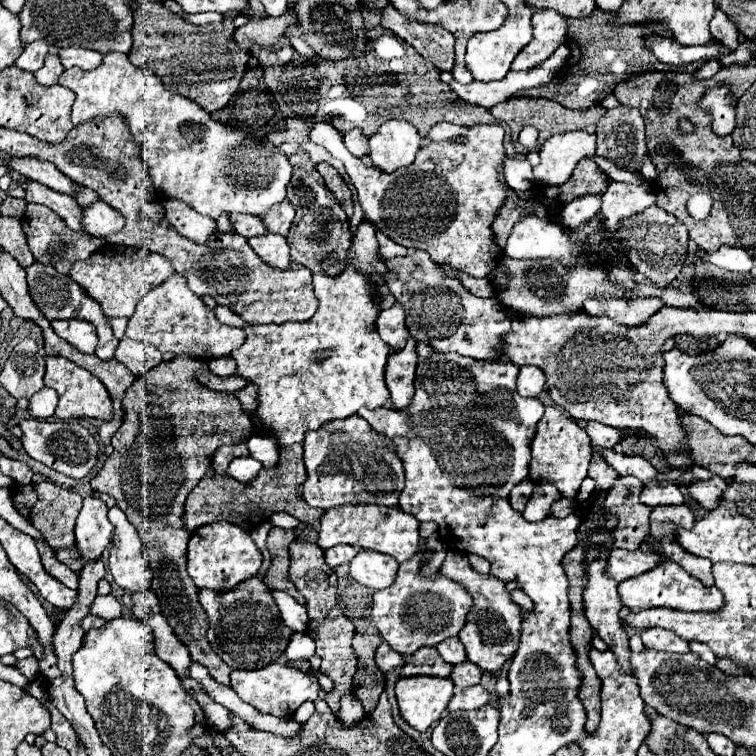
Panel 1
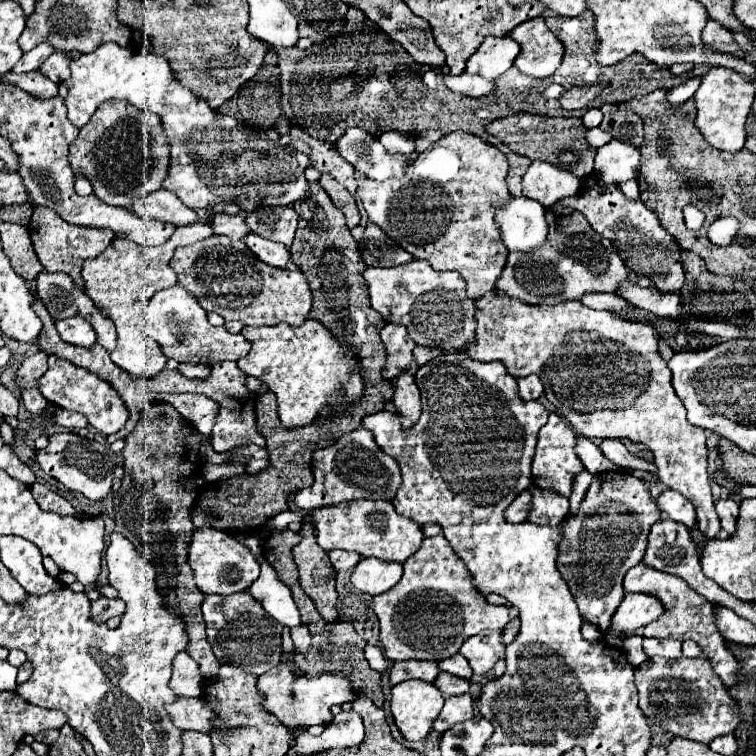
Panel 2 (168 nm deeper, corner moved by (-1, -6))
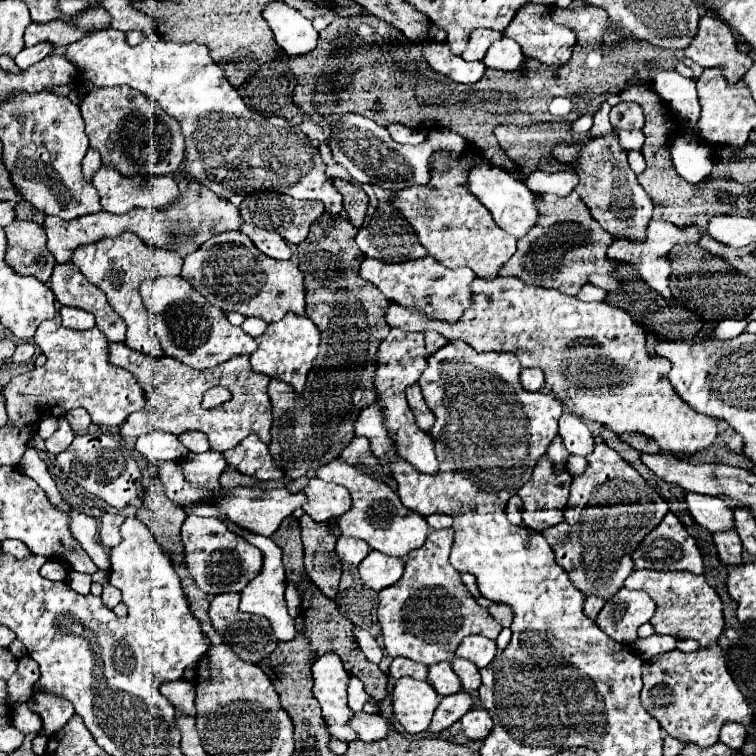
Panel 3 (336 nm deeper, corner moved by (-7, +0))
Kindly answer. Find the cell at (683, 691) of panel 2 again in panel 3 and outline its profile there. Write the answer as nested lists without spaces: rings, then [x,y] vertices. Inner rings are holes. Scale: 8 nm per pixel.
[[[716,643],[694,653],[682,653],[678,649],[664,653],[664,659],[652,659],[644,663],[642,679],[644,709],[652,717],[656,717],[656,721],[668,735],[680,739],[682,743],[696,743],[700,747],[708,747],[718,741],[724,723],[736,721],[742,725],[750,725],[752,711],[744,695],[732,681],[726,669],[724,651]]]

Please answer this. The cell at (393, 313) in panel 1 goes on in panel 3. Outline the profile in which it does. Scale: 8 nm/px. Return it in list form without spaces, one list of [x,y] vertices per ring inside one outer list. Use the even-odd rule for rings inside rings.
[[[390,329],[388,337],[380,343],[376,353],[378,373],[376,373],[376,389],[378,389],[378,405],[384,409],[386,423],[390,429],[390,437],[396,445],[400,457],[412,463],[422,473],[436,473],[438,461],[434,457],[434,445],[426,433],[416,427],[416,419],[412,409],[406,403],[406,387],[416,383],[426,367],[426,349],[424,349],[424,333],[408,333],[400,329]]]

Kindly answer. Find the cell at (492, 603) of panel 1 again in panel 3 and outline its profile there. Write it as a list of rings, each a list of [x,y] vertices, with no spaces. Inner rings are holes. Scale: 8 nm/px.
[[[468,635],[460,643],[456,655],[472,661],[478,667],[486,667],[496,657],[496,651],[498,651],[496,641],[492,641],[488,637],[482,637],[482,635]]]

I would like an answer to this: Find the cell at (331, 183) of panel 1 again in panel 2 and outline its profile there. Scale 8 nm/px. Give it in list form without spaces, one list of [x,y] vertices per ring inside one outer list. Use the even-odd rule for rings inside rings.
[[[322,175],[320,177],[320,185],[322,189],[330,195],[332,203],[344,213],[346,217],[346,225],[350,229],[354,229],[358,223],[360,223],[360,211],[356,207],[356,199],[332,177],[332,175]]]

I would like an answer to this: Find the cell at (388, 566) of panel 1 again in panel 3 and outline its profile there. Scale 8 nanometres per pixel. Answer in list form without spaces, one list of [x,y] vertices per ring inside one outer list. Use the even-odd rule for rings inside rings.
[[[370,551],[368,557],[358,565],[358,573],[366,587],[382,591],[384,587],[394,585],[402,577],[404,563],[398,557],[384,555],[380,551]]]

